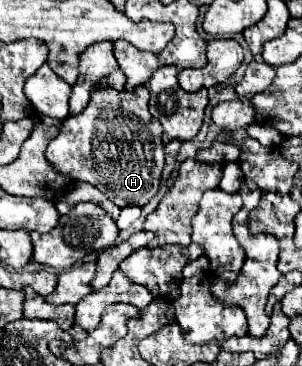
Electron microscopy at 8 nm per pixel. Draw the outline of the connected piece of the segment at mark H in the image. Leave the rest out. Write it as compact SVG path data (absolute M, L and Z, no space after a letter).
M143 85L135 87L133 91L115 91L115 89L93 91L87 107L79 115L67 117L61 123L59 135L47 147L47 159L51 161L51 165L57 165L59 173L65 173L65 175L71 175L71 179L79 179L79 181L87 181L95 185L117 207L127 207L127 205L141 207L149 203L149 199L159 189L161 169L165 161L161 125L149 113L149 91Z

